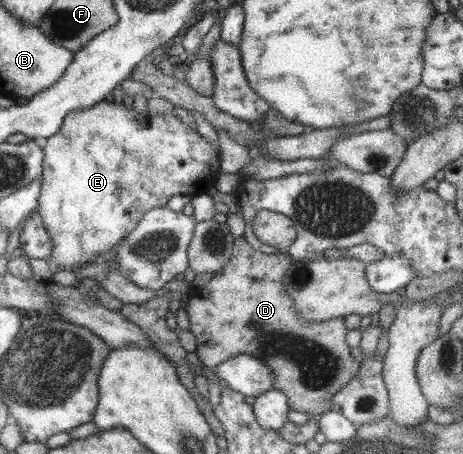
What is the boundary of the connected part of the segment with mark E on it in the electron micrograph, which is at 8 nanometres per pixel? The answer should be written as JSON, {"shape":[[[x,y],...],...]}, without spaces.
{"shape":[[[111,98],[93,107],[70,111],[55,136],[42,142],[40,196],[34,209],[48,233],[51,251],[46,261],[53,271],[72,271],[86,265],[90,259],[105,256],[128,233],[131,233],[145,211],[166,205],[172,195],[204,194],[215,185],[220,175],[220,151],[214,152],[194,130],[186,128],[176,116],[146,115],[147,125],[140,126],[133,109],[126,110]]]}

